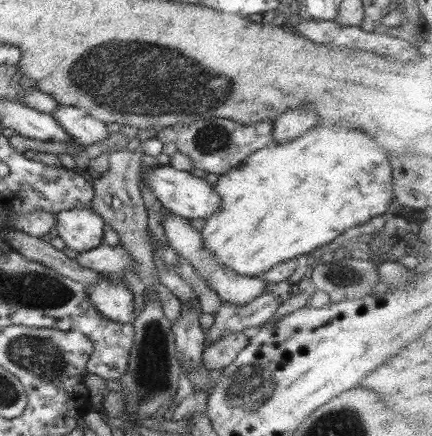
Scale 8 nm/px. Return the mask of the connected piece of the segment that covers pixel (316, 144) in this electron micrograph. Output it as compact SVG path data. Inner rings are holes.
M315 126L293 141L283 142L283 144L272 142L255 150L247 155L241 163L238 163L237 167L231 167L226 173L220 174L213 185L213 192L217 192L221 201L219 201L217 209L205 217L205 223L200 230L201 244L219 264L223 264L225 268L229 268L235 274L250 277L261 277L263 272L267 272L271 266L279 262L301 259L301 256L304 257L310 250L331 242L335 236L339 236L347 228L359 226L374 216L381 216L394 200L393 194L391 194L391 164L387 162L383 148L379 148L369 136L365 136L357 130L347 130L347 128L339 128L339 126Z

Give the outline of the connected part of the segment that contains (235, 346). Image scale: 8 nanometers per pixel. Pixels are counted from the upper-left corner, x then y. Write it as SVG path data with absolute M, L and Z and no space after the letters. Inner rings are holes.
M233 332L206 346L202 352L202 368L205 371L225 369L248 344L249 333Z

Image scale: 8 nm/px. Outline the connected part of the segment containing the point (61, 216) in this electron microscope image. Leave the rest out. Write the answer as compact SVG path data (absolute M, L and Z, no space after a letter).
M71 208L55 214L54 235L59 236L67 248L82 253L102 243L105 222L89 208Z

